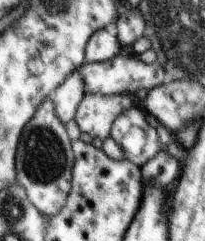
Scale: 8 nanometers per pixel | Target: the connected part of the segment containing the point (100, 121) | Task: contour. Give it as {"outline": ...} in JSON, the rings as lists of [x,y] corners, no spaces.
{"outline":[[[85,95],[74,121],[80,131],[88,134],[88,139],[106,140],[111,133],[114,121],[138,100],[131,95]]]}

